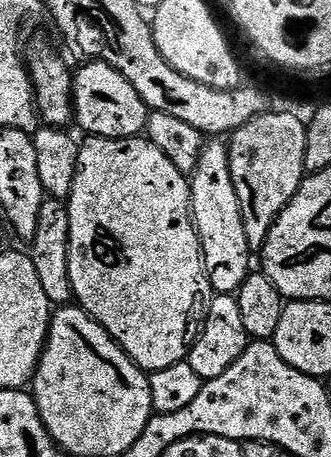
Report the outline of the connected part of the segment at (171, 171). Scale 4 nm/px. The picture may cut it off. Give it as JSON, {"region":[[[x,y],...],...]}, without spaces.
{"region":[[[85,136],[78,155],[78,171],[74,179],[72,194],[66,202],[70,215],[70,283],[73,298],[79,308],[93,319],[126,351],[126,355],[136,366],[151,375],[162,371],[162,367],[174,367],[174,363],[187,361],[190,342],[194,337],[194,327],[201,324],[208,311],[208,304],[214,296],[212,285],[208,281],[208,272],[204,270],[204,253],[200,250],[200,240],[196,234],[196,225],[192,222],[192,186],[189,178],[166,155],[162,155],[153,141],[147,136],[139,137],[90,137]]]}

